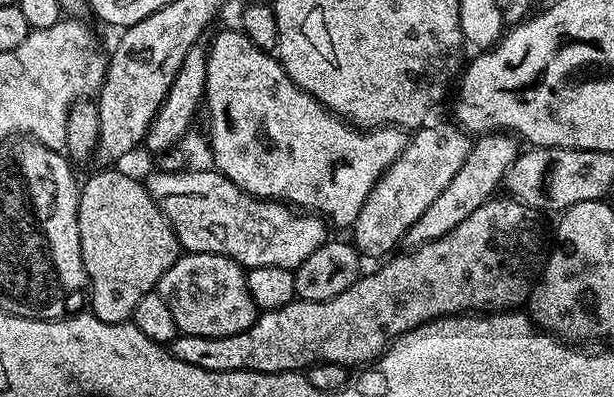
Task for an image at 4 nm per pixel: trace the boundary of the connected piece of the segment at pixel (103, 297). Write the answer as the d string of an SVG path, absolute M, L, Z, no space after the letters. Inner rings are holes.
M117 170L101 171L105 172L95 173L86 184L84 181L79 188L79 210L77 211L77 217L79 218L79 246L81 247L83 266L85 267L87 293L89 292L89 300L93 303L92 315L108 324L124 324L132 317L135 306L139 306L139 298L143 298L148 292L156 289L157 283L163 278L163 274L167 274L167 270L171 270L171 266L175 266L175 262L183 255L183 249L181 243L177 241L177 235L171 226L171 222L163 214L163 210L159 210L159 206L153 201L151 194L140 179L136 180L135 177L128 176L125 172L113 172Z

